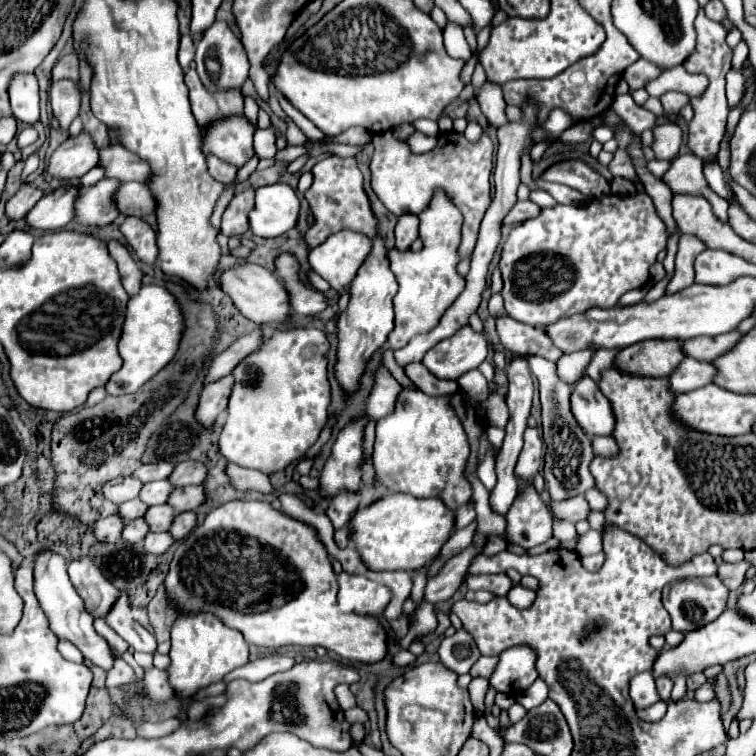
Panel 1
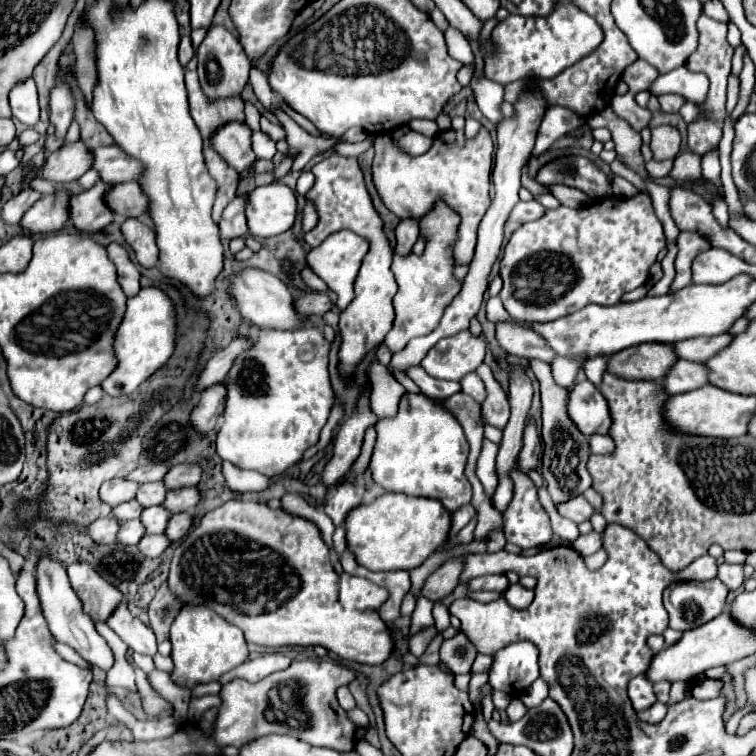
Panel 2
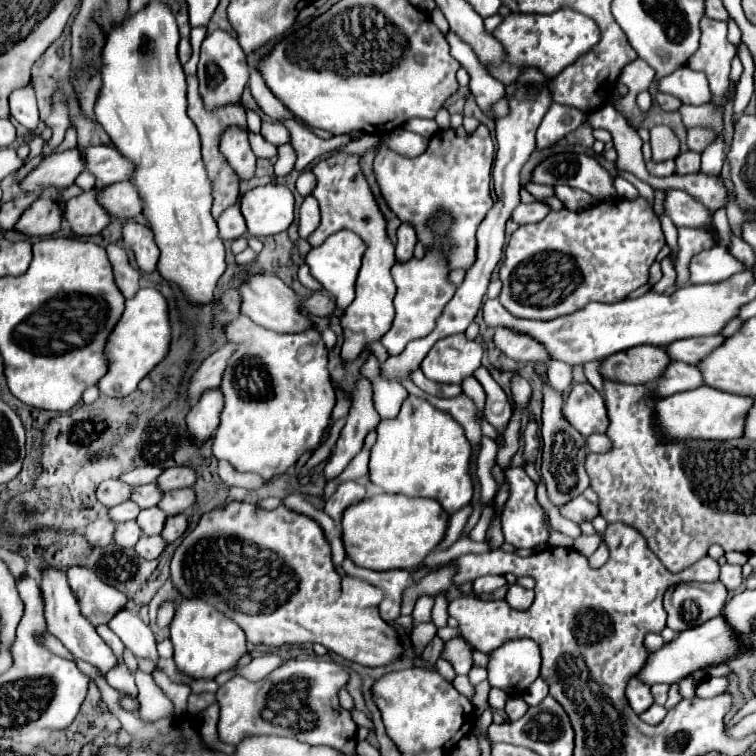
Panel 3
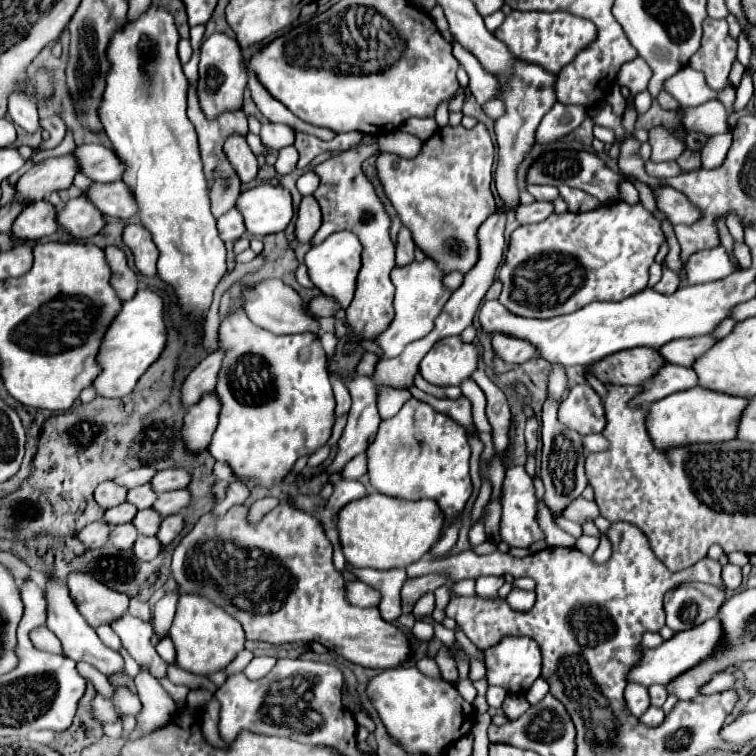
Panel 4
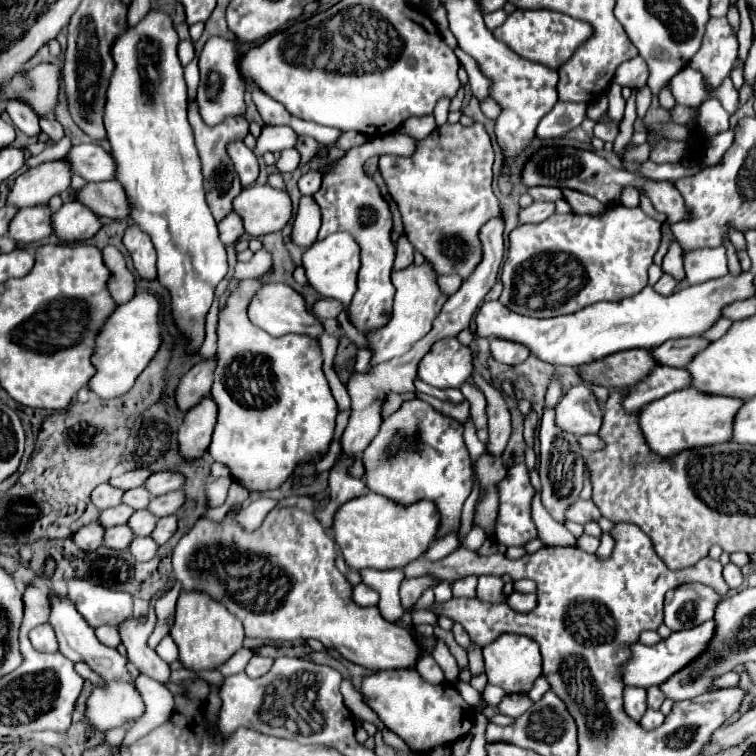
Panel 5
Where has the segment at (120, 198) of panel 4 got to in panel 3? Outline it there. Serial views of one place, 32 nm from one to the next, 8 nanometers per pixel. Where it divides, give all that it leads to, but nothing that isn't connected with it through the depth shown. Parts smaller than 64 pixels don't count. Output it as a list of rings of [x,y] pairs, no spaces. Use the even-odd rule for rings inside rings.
[[[116,182],[108,186],[96,186],[96,200],[98,204],[112,216],[130,220],[142,212],[142,204],[138,198],[136,188],[130,182]]]

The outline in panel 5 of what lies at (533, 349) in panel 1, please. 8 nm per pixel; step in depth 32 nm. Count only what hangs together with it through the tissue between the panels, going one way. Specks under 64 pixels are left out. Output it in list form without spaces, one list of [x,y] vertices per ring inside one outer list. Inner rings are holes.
[[[492,340],[490,342],[490,354],[496,362],[508,364],[508,366],[520,364],[530,356],[528,348],[520,348],[520,344],[508,344],[506,340]]]

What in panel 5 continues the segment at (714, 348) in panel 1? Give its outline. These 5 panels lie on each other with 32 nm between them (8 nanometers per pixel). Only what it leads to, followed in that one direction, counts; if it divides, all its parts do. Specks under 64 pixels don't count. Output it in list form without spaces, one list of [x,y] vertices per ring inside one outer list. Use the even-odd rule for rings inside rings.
[[[698,336],[694,338],[676,338],[676,340],[666,340],[664,344],[656,346],[650,350],[652,358],[656,360],[658,366],[672,366],[672,368],[682,368],[688,364],[688,360],[704,350],[708,346],[708,340],[702,340]]]

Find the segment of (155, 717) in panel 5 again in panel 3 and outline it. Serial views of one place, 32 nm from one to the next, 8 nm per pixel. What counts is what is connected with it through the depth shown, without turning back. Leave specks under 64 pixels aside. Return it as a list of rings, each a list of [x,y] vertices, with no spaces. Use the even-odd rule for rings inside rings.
[[[138,670],[135,674],[138,686],[138,702],[140,702],[140,720],[146,724],[158,722],[162,718],[170,718],[174,714],[174,704],[164,696],[162,688],[156,686],[152,674]]]

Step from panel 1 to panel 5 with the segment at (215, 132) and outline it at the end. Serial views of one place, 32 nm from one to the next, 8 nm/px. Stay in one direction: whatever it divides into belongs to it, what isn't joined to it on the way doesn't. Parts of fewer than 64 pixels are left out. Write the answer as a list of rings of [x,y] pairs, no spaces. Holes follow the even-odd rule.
[[[236,140],[236,142],[232,142],[232,144],[228,146],[228,154],[230,154],[232,162],[234,162],[234,168],[236,168],[238,176],[240,176],[242,186],[244,186],[244,188],[252,186],[252,184],[256,182],[258,174],[260,174],[258,160],[256,160],[256,156],[252,154],[252,150],[246,148],[242,140]]]

